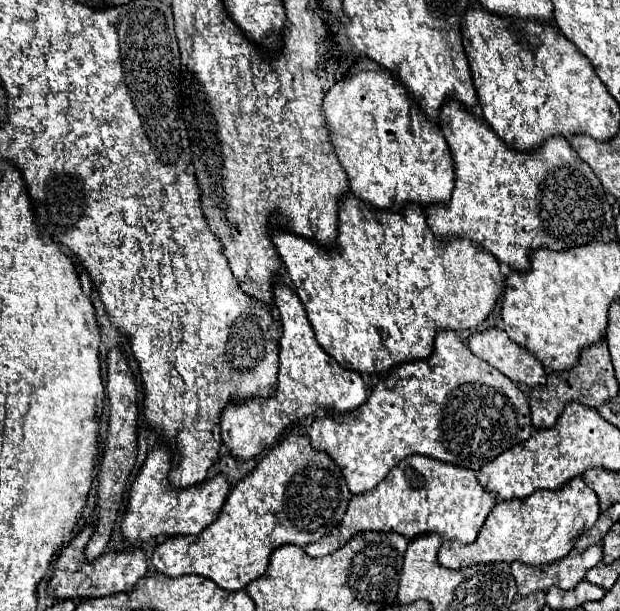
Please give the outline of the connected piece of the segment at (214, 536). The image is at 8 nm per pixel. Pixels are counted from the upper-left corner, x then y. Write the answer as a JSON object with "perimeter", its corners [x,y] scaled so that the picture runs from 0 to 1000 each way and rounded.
{"perimeter":[[[471,702],[384,787],[345,856],[319,876],[271,879],[252,892],[245,921],[271,944],[319,938],[365,967],[384,967],[426,941],[445,895],[461,889],[490,895],[532,872],[552,853],[565,813],[548,764],[523,738],[503,735],[490,705]]]}

